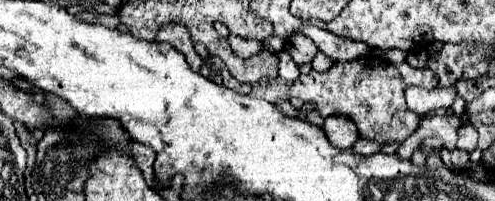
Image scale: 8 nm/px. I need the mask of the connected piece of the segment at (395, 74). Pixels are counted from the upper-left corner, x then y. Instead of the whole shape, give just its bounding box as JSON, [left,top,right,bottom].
[289,55,437,145]

